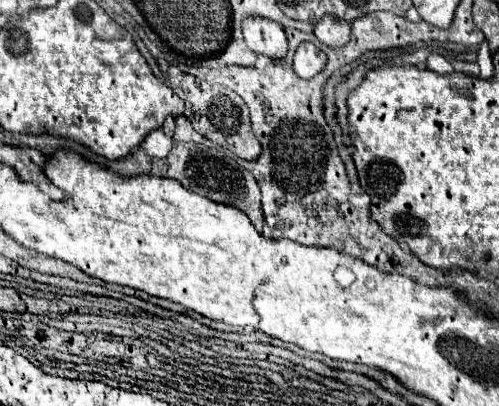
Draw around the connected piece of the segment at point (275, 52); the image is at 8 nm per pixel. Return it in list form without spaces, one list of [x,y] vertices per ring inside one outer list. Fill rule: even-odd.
[[[247,17],[243,21],[243,35],[253,53],[267,55],[271,59],[287,57],[287,35],[281,25],[261,17]]]

